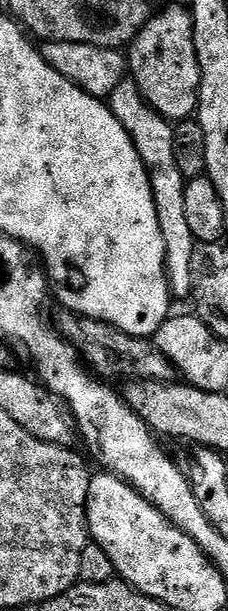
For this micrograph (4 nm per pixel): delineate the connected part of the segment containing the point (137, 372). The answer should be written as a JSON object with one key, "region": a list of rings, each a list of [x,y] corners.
{"region":[[[67,306],[50,311],[49,321],[57,333],[72,346],[80,359],[100,379],[123,378],[122,380],[167,380],[172,377],[173,367],[154,341],[129,336],[113,324],[105,324],[96,318],[73,312]]]}

